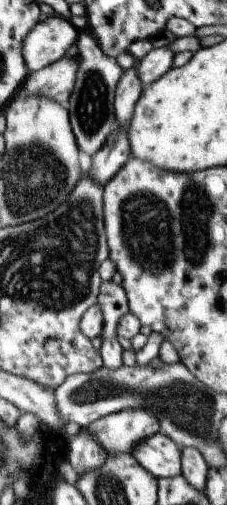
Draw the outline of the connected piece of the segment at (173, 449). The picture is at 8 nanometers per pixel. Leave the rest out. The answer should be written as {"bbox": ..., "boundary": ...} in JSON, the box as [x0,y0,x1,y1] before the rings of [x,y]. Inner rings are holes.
{"bbox":[132,432,182,479],"boundary":[[[159,432],[146,438],[132,450],[132,455],[157,479],[182,475],[181,446],[165,434]]]}

